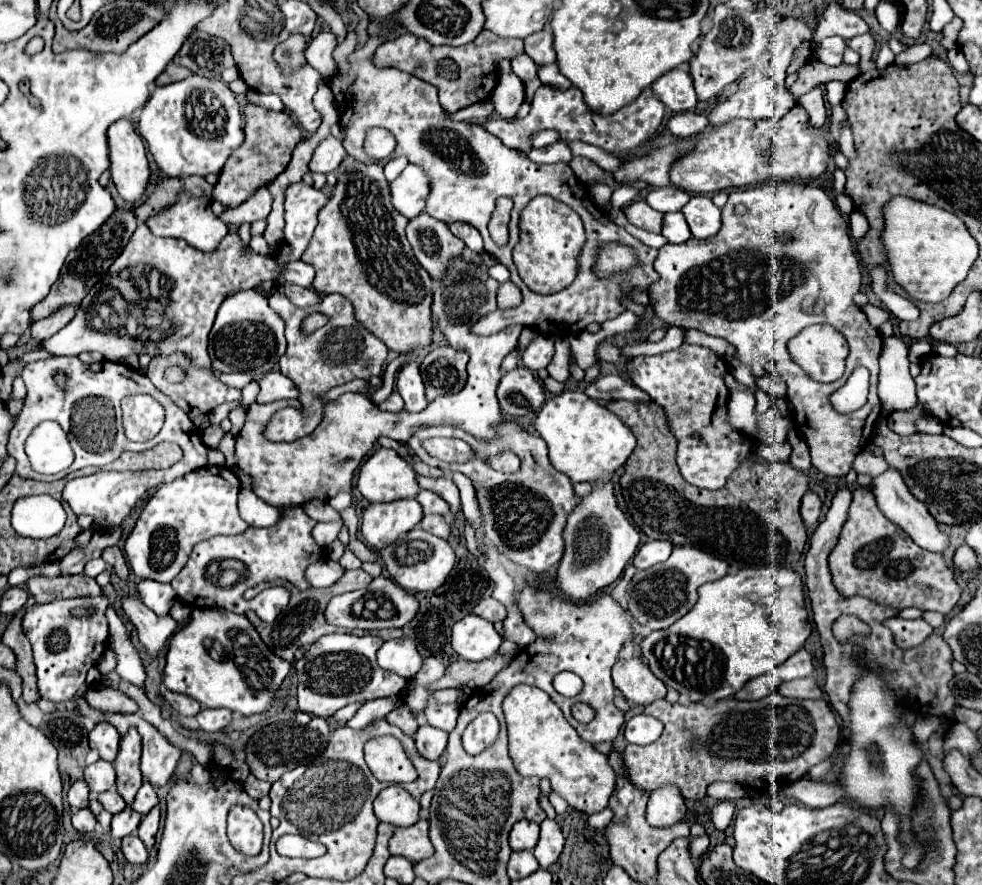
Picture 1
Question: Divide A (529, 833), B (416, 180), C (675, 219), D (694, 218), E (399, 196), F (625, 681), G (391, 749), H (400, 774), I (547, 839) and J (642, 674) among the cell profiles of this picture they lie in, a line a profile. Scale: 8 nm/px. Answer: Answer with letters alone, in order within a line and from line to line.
A
B E
C
D
F J
G H
I

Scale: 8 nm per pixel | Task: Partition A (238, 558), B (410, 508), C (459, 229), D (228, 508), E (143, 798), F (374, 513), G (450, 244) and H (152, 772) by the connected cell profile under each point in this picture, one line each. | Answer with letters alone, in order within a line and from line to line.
A
B F
C
D
E
G
H

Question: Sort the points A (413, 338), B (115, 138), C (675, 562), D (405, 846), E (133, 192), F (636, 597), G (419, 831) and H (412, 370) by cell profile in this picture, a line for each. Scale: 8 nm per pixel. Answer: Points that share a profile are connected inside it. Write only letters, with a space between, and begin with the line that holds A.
A
B E
C F
D G
H

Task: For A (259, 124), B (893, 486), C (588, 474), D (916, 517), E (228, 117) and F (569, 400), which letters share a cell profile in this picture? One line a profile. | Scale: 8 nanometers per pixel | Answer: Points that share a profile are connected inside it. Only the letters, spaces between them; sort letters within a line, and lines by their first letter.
A
B D
C F
E

